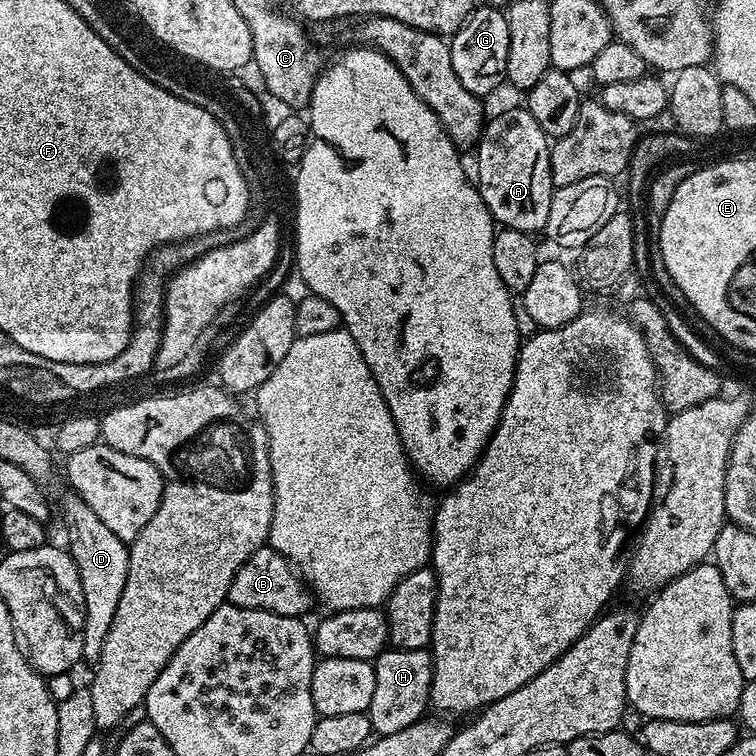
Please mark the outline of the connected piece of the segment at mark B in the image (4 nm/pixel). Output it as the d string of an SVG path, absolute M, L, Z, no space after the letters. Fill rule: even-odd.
M265 546L254 550L254 554L240 567L238 574L234 574L227 603L246 610L270 610L274 614L304 618L314 605L314 596L294 565L271 546Z

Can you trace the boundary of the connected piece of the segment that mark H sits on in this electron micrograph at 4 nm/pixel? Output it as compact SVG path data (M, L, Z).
M392 648L376 657L374 670L374 698L370 698L368 717L372 719L372 730L377 737L398 734L414 722L418 722L429 711L432 698L432 653L428 648Z

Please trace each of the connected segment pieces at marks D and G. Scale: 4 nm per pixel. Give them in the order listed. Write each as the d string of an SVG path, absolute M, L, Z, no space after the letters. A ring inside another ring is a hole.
M67 494L60 500L60 516L68 523L66 551L78 566L84 595L84 654L85 661L99 661L102 642L110 634L110 622L114 622L114 610L118 610L118 598L122 598L122 586L126 586L129 545L114 534L99 519L86 502L75 494Z
M484 4L473 7L472 13L468 16L468 21L461 26L456 35L450 40L452 49L450 50L450 58L454 58L454 74L458 74L458 82L462 82L462 86L466 86L466 90L470 90L474 95L487 98L492 91L506 80L506 58L510 55L510 26L508 25L508 17L503 11L500 12L490 5Z

